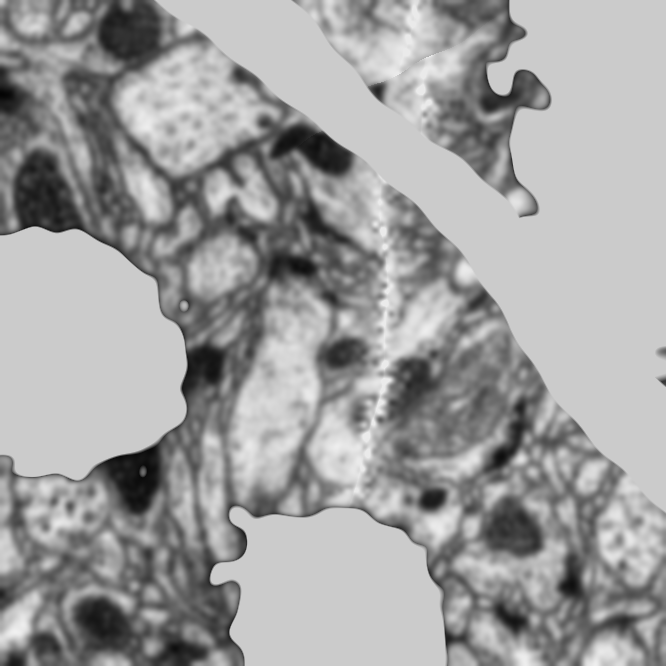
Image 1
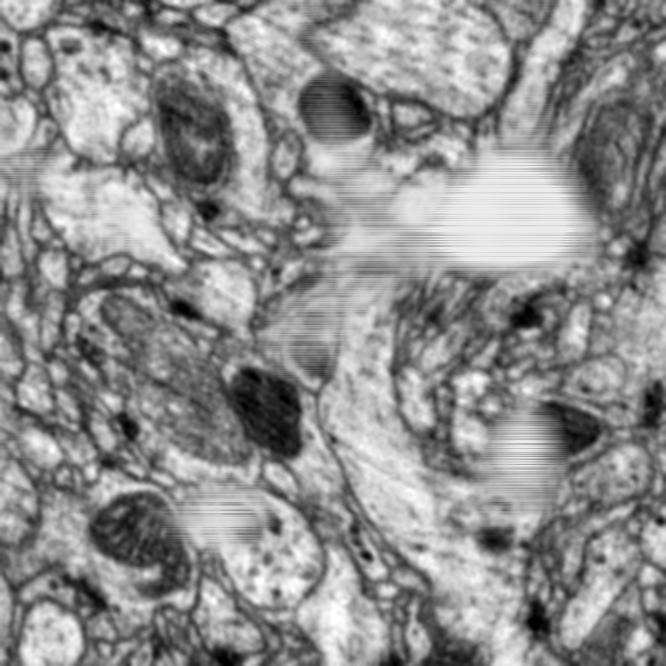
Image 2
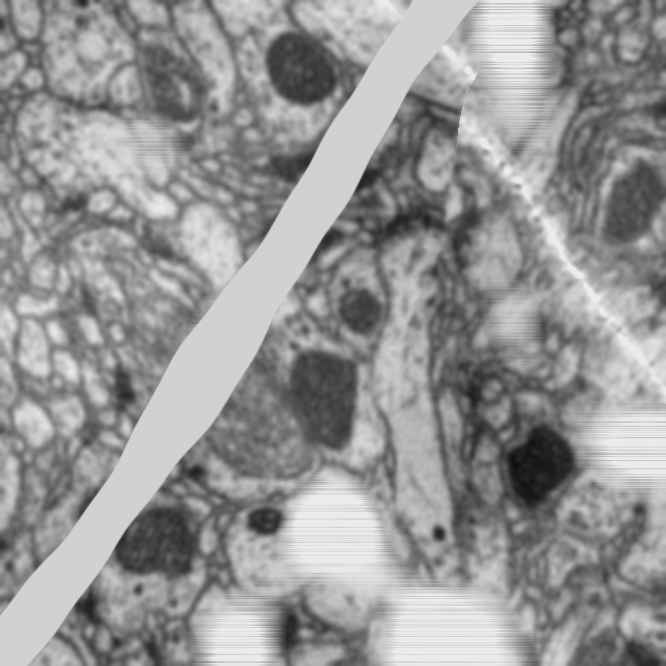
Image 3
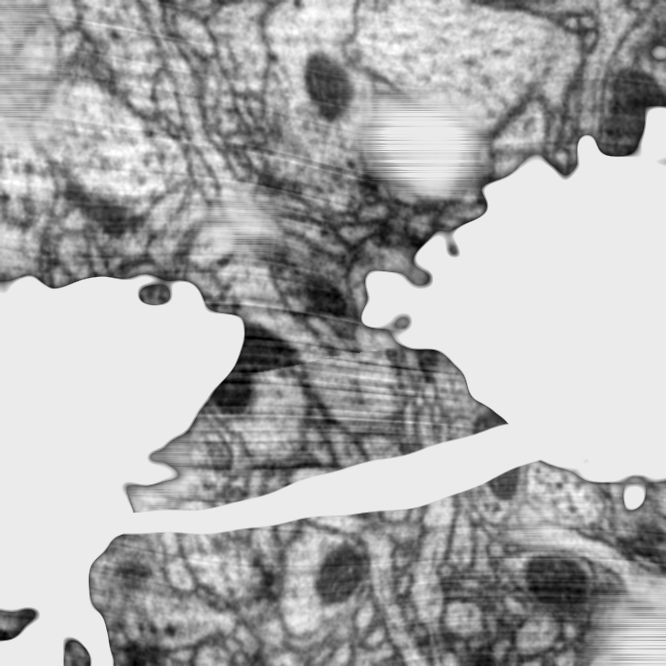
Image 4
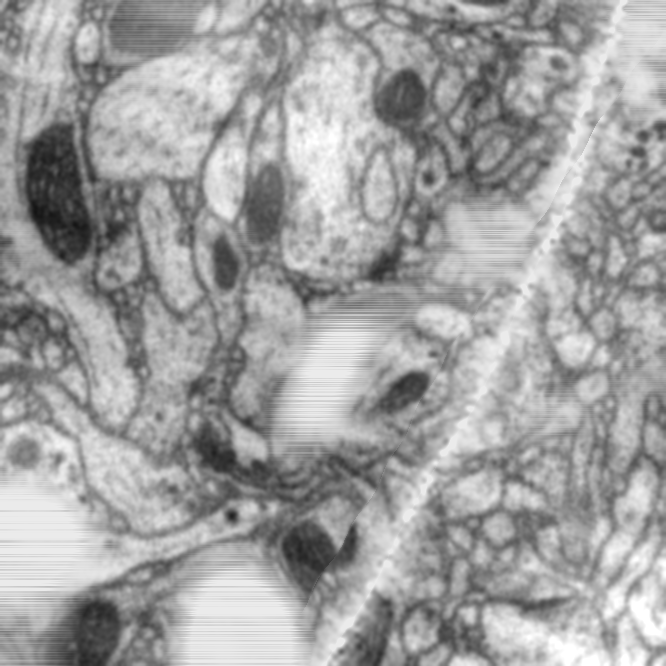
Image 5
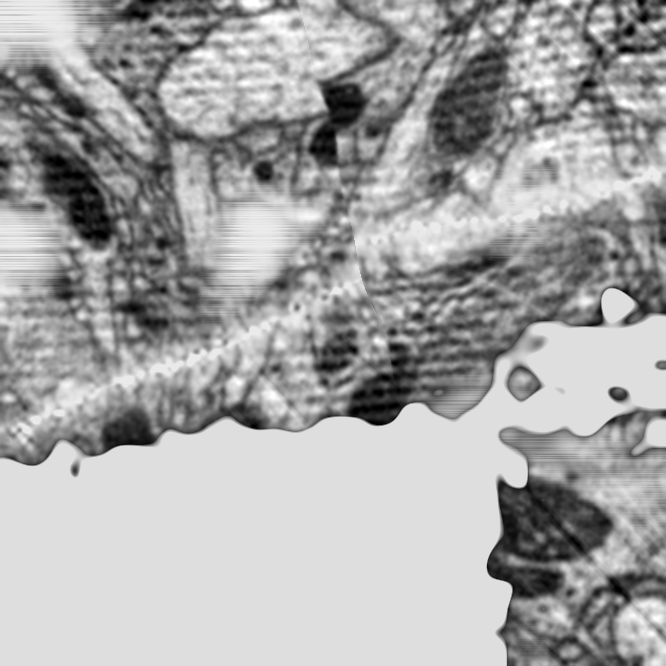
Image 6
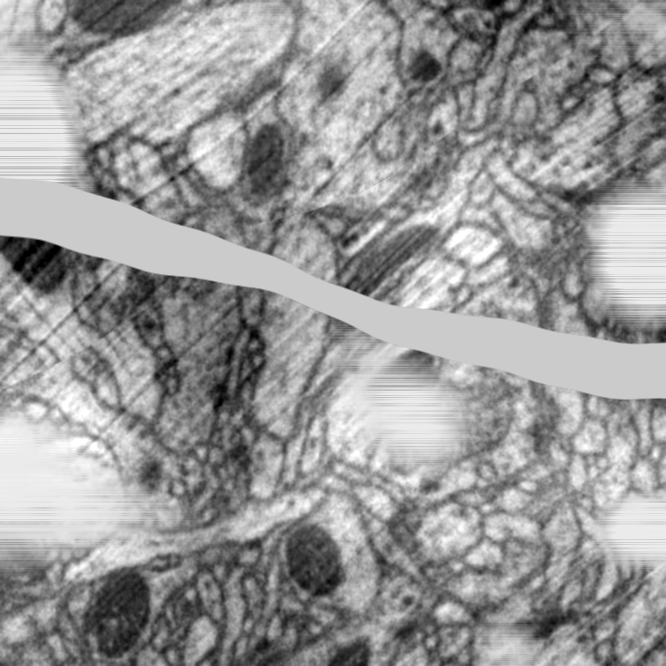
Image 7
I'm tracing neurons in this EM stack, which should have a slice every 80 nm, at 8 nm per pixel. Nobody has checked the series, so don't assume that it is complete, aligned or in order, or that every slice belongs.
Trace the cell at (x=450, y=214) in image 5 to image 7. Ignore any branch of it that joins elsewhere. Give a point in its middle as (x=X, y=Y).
(x=496, y=164)

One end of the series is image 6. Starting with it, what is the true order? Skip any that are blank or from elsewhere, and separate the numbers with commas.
6, 2, 3, 1, 4, 7, 5

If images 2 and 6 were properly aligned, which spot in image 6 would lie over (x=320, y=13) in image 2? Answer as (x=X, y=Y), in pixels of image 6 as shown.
(x=355, y=17)

